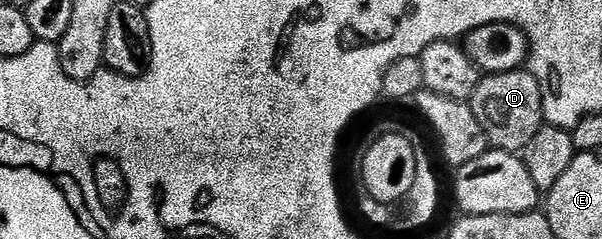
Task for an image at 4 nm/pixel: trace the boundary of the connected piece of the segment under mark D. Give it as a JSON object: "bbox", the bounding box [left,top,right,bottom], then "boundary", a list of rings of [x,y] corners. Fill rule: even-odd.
{"bbox":[467,68,547,154],"boundary":[[[524,68],[482,76],[467,103],[475,111],[475,119],[479,119],[479,127],[483,127],[490,146],[508,153],[520,154],[524,151],[535,131],[539,131],[547,121],[543,111],[541,82]]]}

